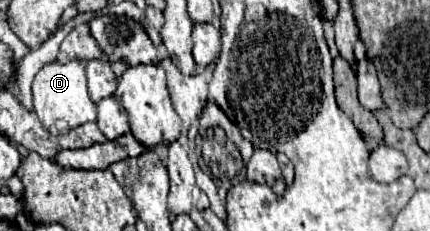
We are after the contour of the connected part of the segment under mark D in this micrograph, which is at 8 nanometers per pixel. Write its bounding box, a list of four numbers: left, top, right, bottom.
[32,59,96,135]

